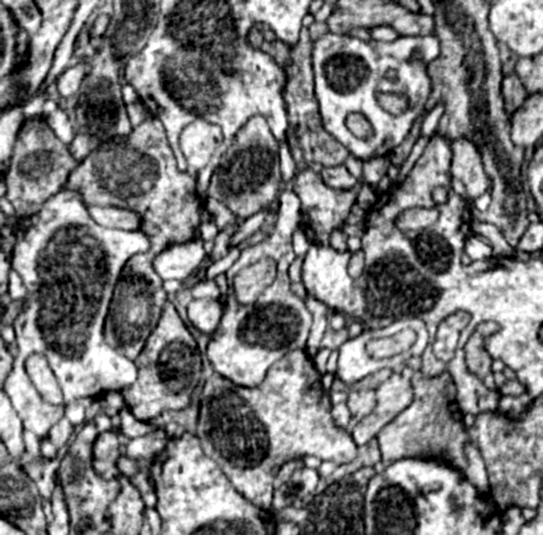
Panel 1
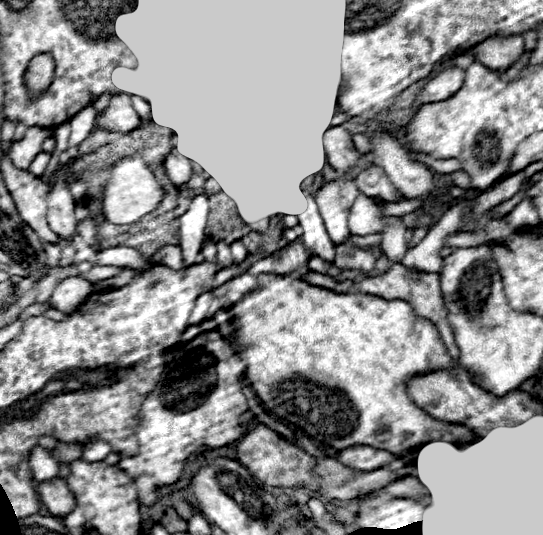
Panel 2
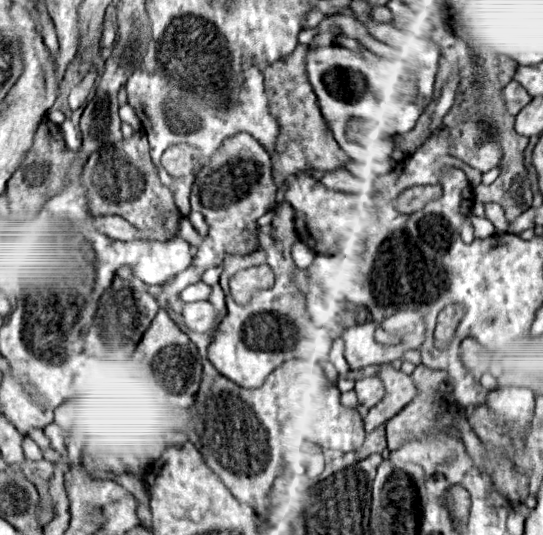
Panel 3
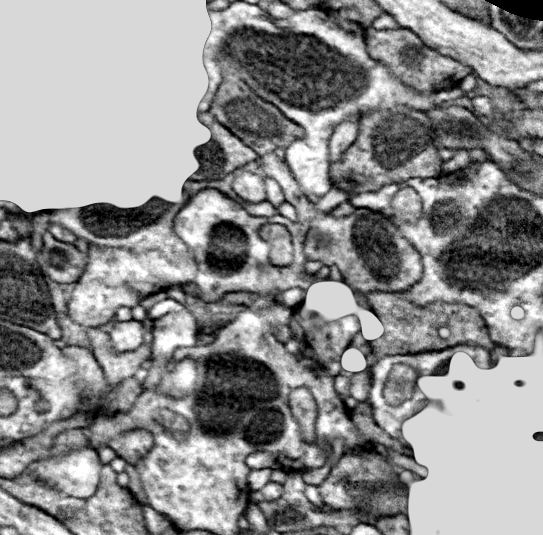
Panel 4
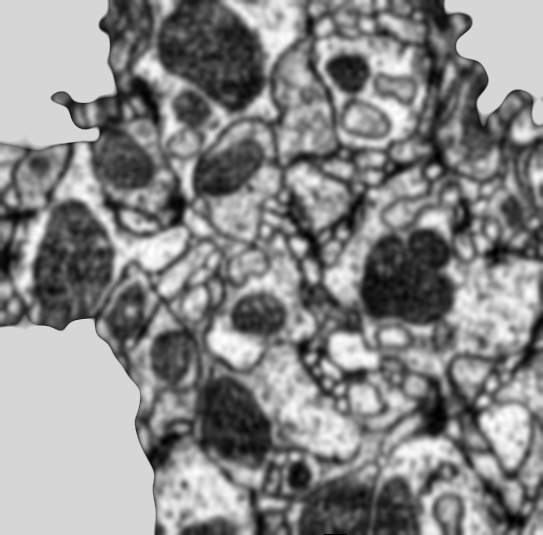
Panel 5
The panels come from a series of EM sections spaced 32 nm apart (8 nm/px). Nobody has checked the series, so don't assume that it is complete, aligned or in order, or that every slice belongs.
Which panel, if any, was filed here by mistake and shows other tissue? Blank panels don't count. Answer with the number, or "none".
2

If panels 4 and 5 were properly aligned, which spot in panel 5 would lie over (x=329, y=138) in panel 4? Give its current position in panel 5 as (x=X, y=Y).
(x=134, y=233)

